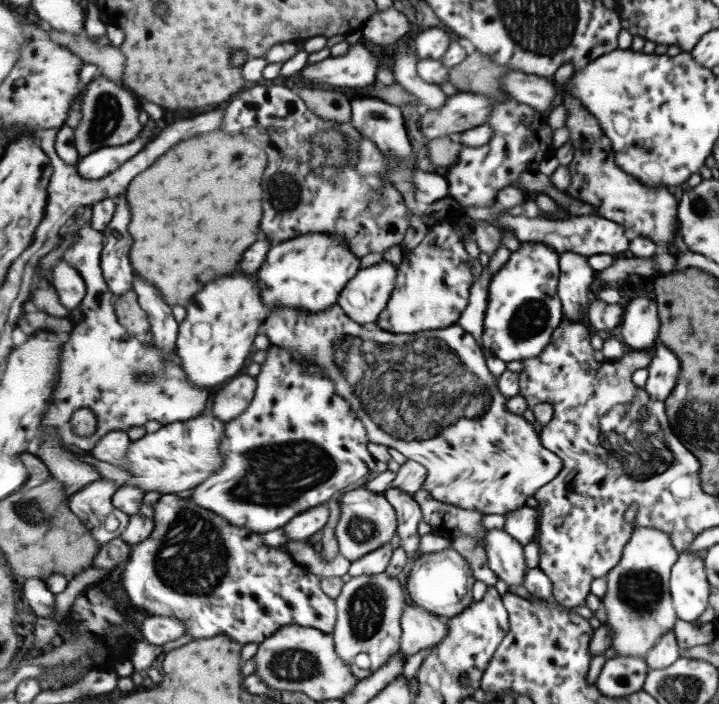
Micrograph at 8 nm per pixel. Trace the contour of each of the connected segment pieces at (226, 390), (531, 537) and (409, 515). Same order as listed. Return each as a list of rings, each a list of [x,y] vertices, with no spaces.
[[[239,375],[215,392],[212,414],[229,422],[247,410],[255,398],[257,379],[249,375]]]
[[[525,506],[521,510],[515,512],[508,512],[507,524],[505,530],[515,537],[523,546],[529,542],[537,541],[536,538],[539,534],[539,520],[540,512],[535,507]]]
[[[391,488],[385,491],[389,503],[393,505],[399,518],[400,526],[398,535],[401,538],[401,547],[407,552],[407,558],[413,558],[416,563],[420,558],[414,556],[415,551],[419,548],[419,530],[424,526],[424,518],[420,505],[413,496],[409,496],[403,489]]]

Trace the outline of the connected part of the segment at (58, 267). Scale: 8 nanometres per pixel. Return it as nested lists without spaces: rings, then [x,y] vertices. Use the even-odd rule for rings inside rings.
[[[62,258],[53,268],[51,281],[56,288],[60,301],[70,310],[79,308],[80,302],[87,296],[85,279],[80,272]]]

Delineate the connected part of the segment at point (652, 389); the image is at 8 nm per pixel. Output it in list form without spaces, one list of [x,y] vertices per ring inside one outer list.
[[[662,342],[654,351],[653,360],[647,368],[649,375],[645,387],[653,402],[661,402],[666,401],[675,390],[682,362],[678,354]]]

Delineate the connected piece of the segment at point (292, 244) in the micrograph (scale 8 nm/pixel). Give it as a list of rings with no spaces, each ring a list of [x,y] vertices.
[[[313,233],[309,235],[301,235],[296,239],[291,239],[287,242],[273,245],[273,248],[271,248],[271,252],[269,252],[269,256],[265,258],[263,264],[261,264],[261,266],[257,270],[256,276],[258,278],[257,282],[259,282],[261,288],[263,300],[266,302],[267,308],[270,310],[269,314],[271,314],[271,312],[275,310],[276,304],[277,307],[293,307],[294,309],[316,313],[327,310],[327,308],[332,307],[334,304],[338,303],[341,292],[343,292],[344,289],[348,287],[348,285],[352,282],[351,280],[355,279],[357,273],[360,271],[359,266],[361,266],[361,260],[353,252],[353,249],[348,244],[348,240],[343,235],[339,236],[336,233]]]

